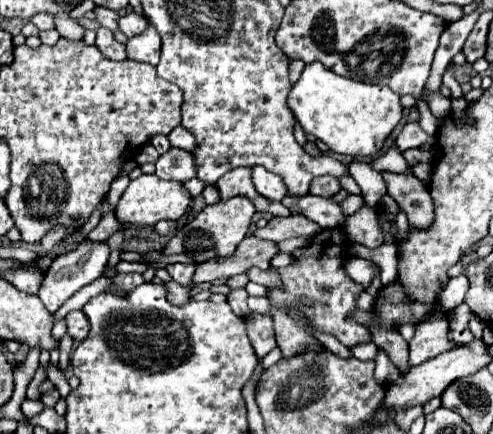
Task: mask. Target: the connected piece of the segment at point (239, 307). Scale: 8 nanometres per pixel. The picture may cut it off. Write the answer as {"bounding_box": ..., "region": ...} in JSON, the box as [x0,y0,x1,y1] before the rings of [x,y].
{"bounding_box":[228,288,250,318],"region":[[[244,288],[232,290],[232,292],[228,294],[228,304],[230,304],[230,308],[234,310],[234,314],[238,314],[238,316],[242,316],[242,318],[246,318],[246,316],[250,314],[250,308],[246,306],[246,298],[248,298],[248,294],[246,294]]]}

